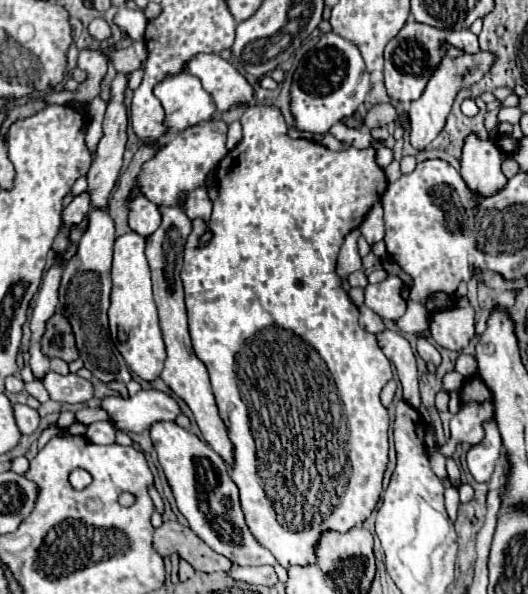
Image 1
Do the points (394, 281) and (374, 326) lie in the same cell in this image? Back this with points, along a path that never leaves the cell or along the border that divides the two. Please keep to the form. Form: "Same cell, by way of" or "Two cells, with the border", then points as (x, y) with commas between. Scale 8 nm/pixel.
Two cells, with the border (364, 305), (371, 308), (371, 310), (375, 312), (375, 314), (378, 314), (382, 319), (384, 319), (384, 321)

